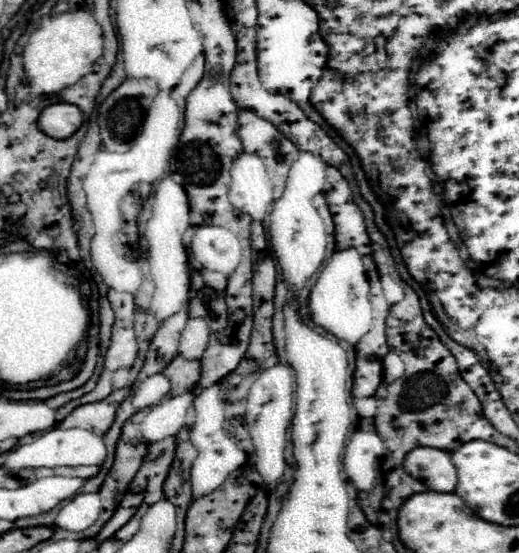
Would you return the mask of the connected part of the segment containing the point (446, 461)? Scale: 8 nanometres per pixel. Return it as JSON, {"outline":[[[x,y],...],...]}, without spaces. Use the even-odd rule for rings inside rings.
{"outline":[[[416,447],[406,455],[404,469],[432,491],[450,493],[456,489],[456,467],[448,451]]]}

